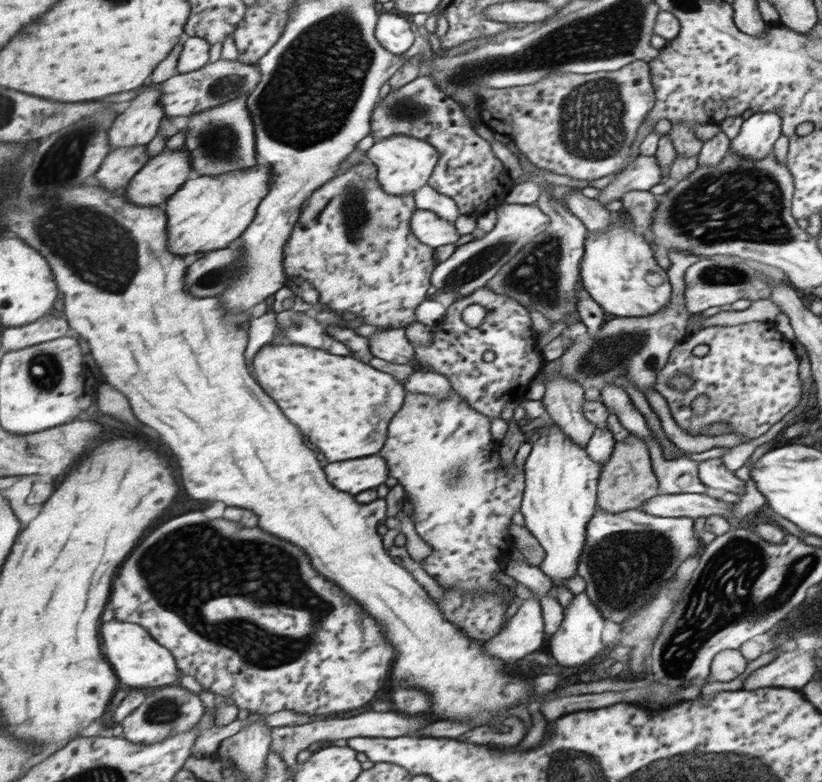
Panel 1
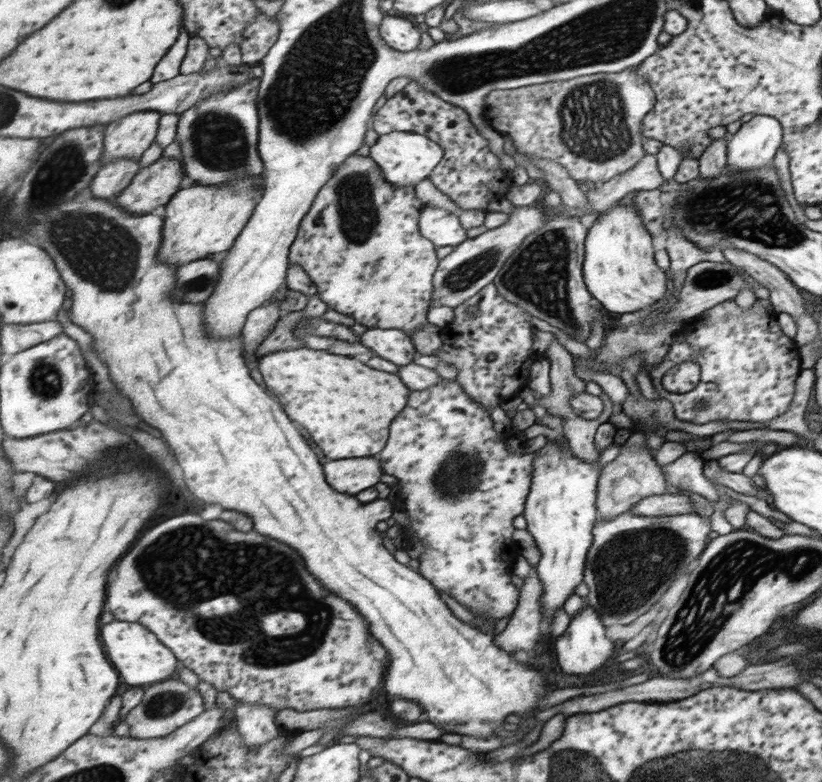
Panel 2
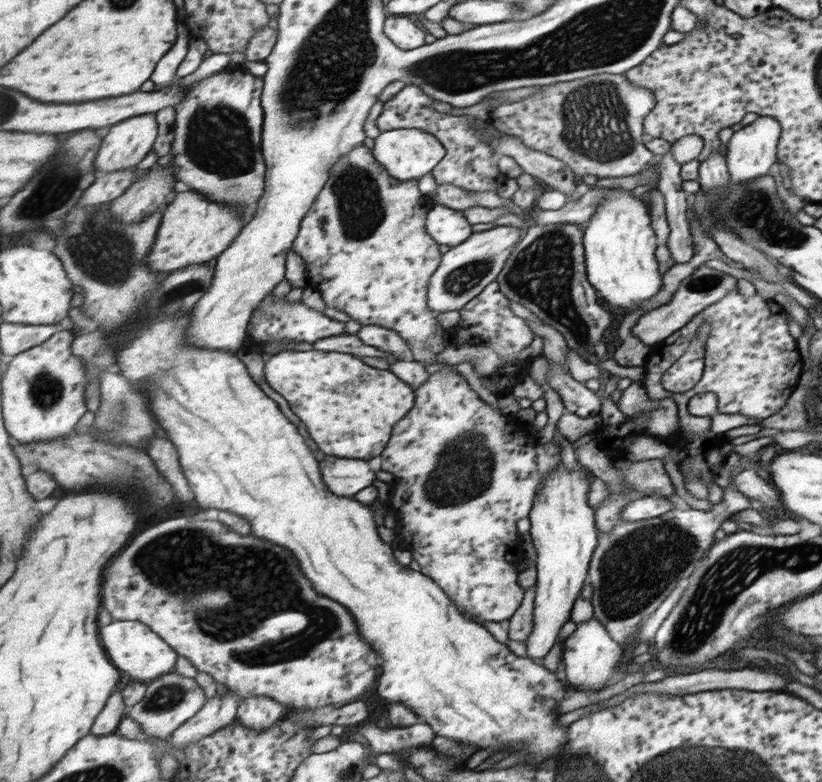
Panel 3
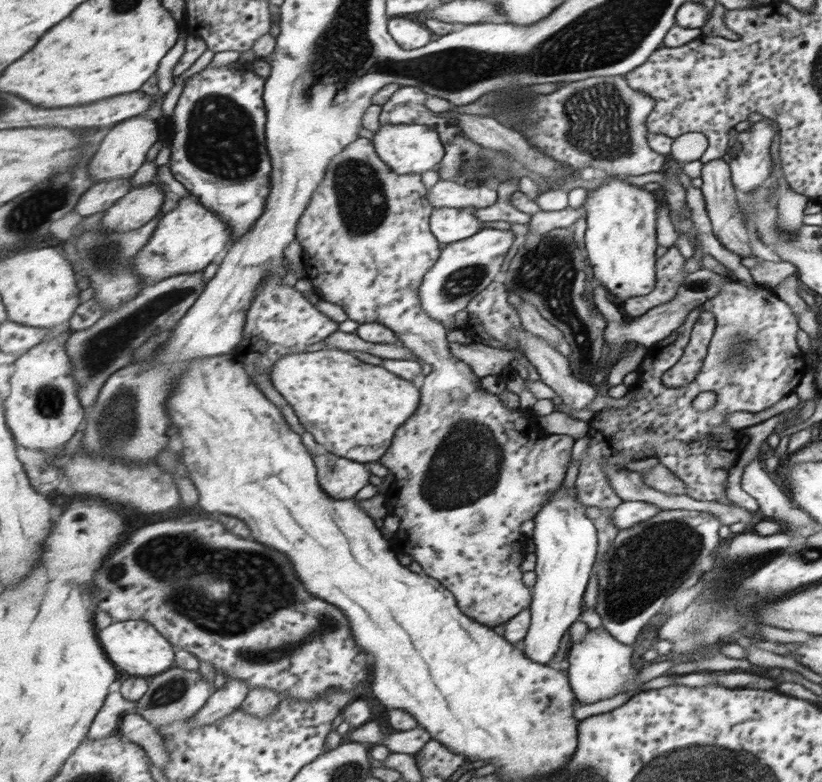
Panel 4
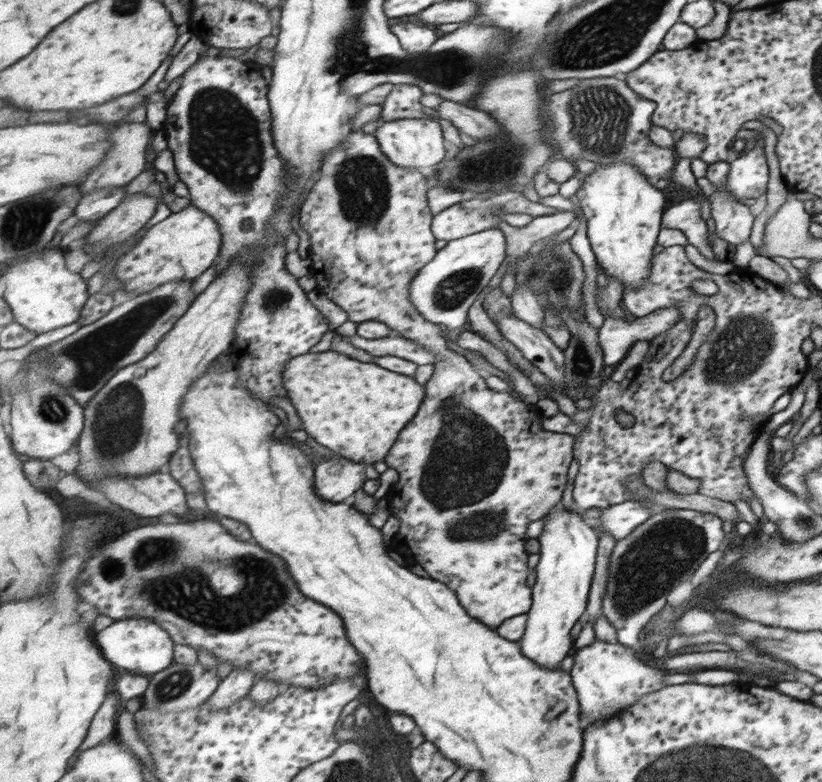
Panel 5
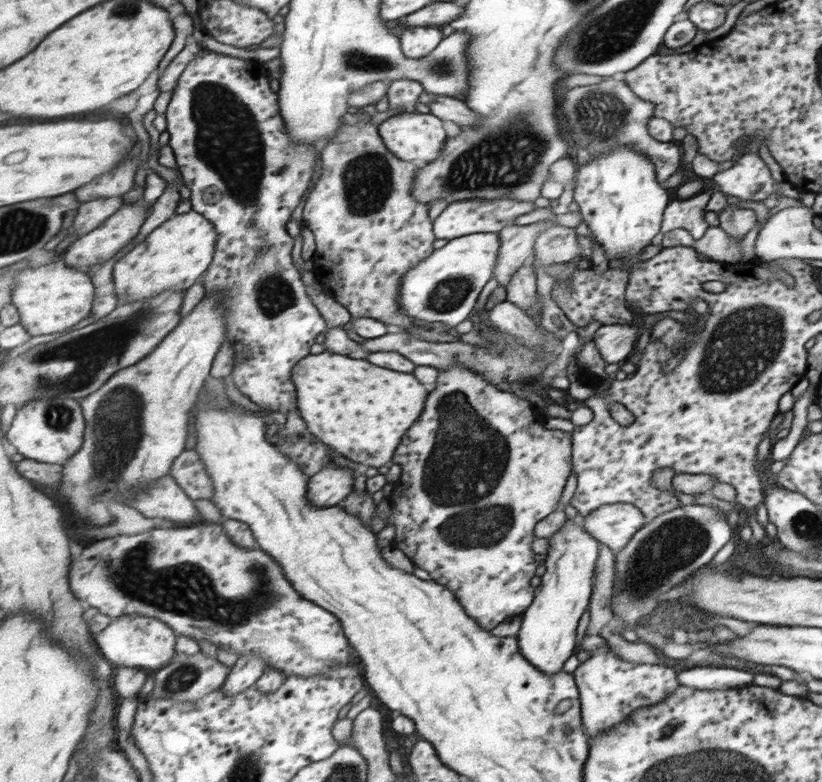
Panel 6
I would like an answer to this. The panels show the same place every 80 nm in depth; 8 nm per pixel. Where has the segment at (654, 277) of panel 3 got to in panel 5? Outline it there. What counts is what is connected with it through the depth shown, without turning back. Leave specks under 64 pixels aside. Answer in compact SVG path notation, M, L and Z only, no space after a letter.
M618 160L601 165L603 169L582 176L583 184L576 195L587 219L588 237L604 275L616 278L625 288L646 284L651 250L659 232L659 218L665 196L649 186L636 166Z

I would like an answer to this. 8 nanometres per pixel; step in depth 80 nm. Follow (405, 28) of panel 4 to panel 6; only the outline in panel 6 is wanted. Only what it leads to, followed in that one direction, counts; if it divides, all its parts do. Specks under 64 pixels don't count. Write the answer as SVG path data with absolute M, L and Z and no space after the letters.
M441 27L407 28L396 33L400 35L403 52L416 59L430 55L445 38Z

